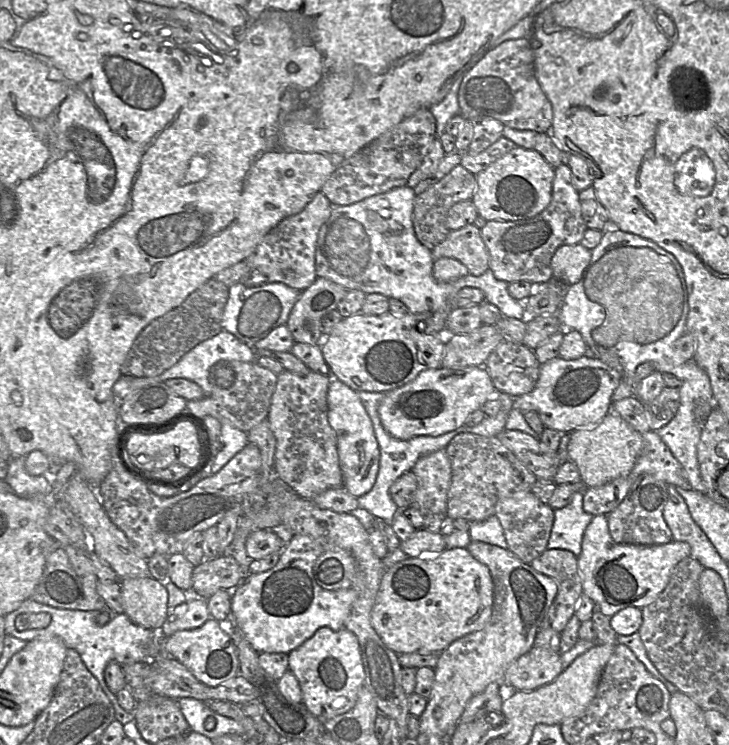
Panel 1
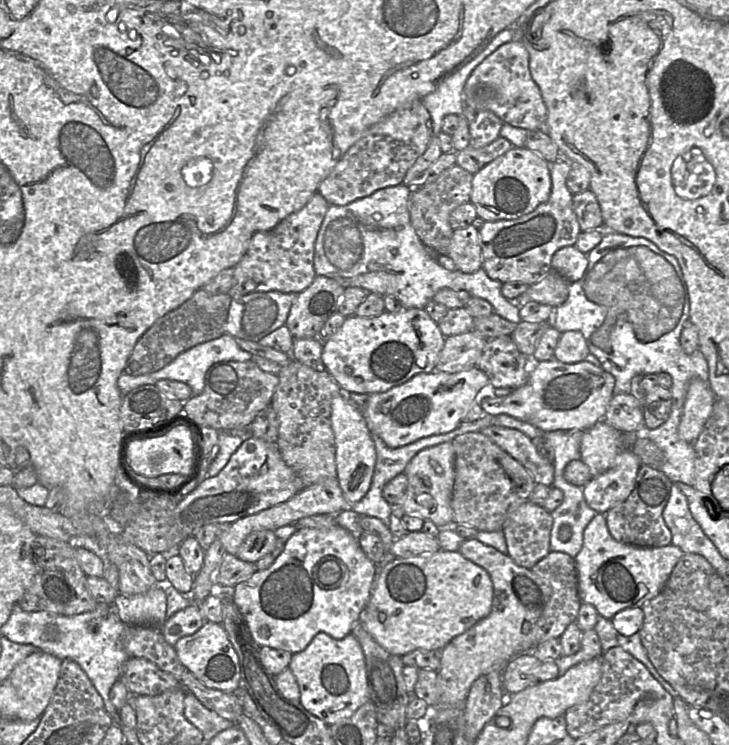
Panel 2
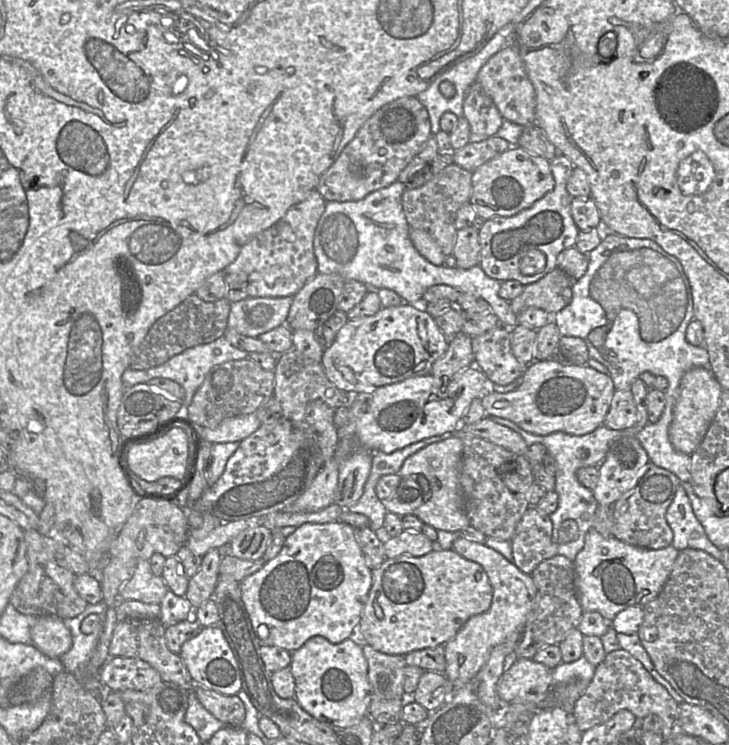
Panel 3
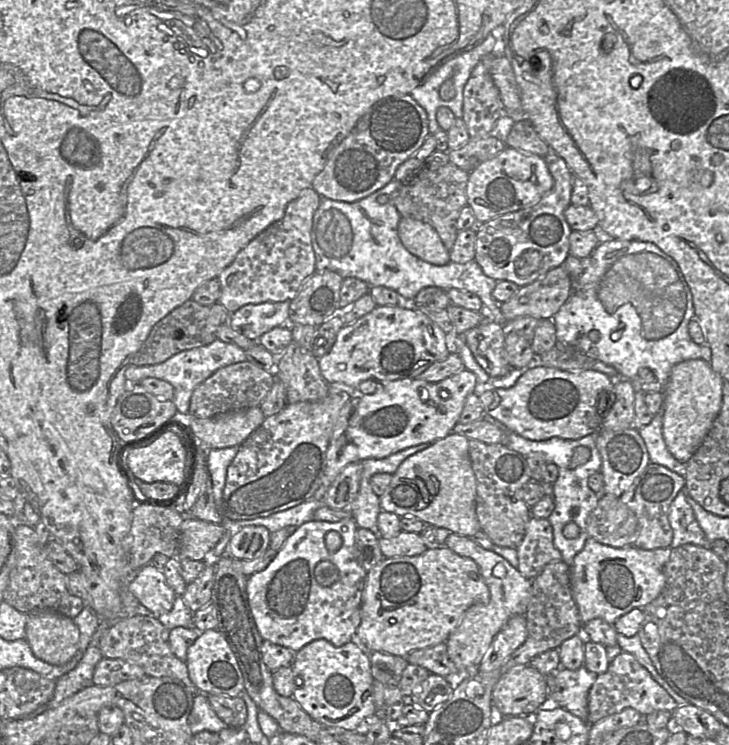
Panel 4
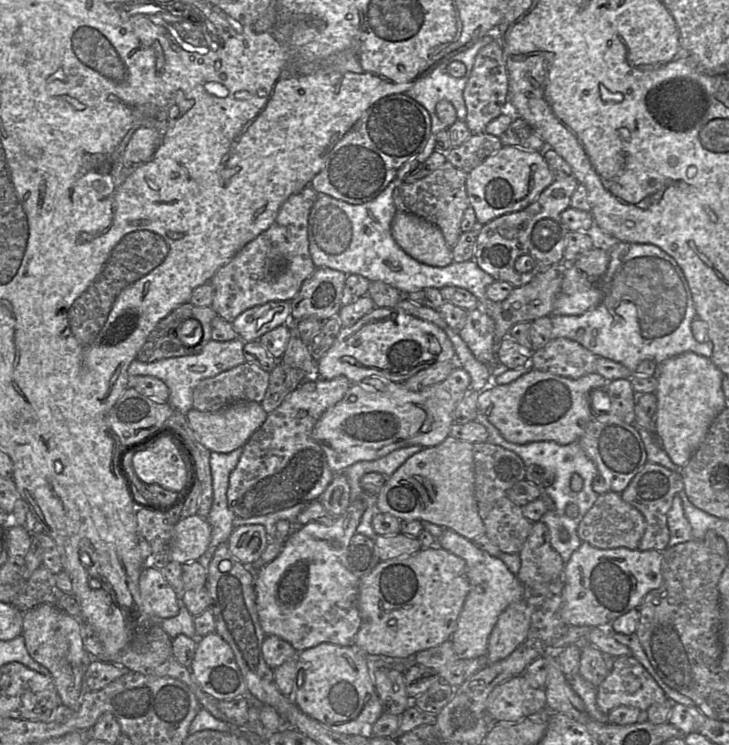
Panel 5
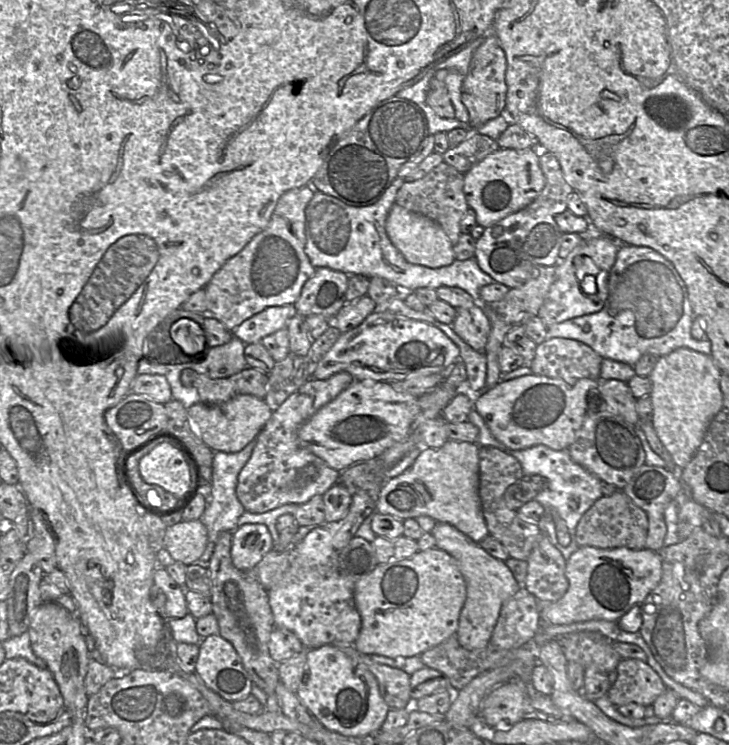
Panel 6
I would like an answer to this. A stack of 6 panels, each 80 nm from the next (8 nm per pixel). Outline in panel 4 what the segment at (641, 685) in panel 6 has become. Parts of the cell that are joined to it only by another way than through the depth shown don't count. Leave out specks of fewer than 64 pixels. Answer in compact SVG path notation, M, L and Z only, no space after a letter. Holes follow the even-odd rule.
M621 652L609 662L607 671L597 676L589 690L586 722L589 725L595 724L625 708L633 708L640 714L647 715L655 710L667 710L672 713L677 706L672 697L652 678L647 669L633 655Z

